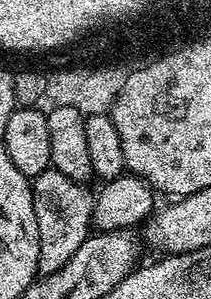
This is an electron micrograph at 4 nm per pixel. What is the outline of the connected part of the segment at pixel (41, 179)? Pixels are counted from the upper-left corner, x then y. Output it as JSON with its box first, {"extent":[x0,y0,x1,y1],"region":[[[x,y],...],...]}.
{"extent":[31,169,94,275],"region":[[[52,169],[39,173],[31,183],[33,189],[33,208],[39,225],[39,261],[37,270],[41,275],[50,275],[75,254],[75,249],[83,245],[83,241],[91,233],[93,223],[94,196],[89,195],[89,187],[84,183],[76,183],[59,171]]]}

